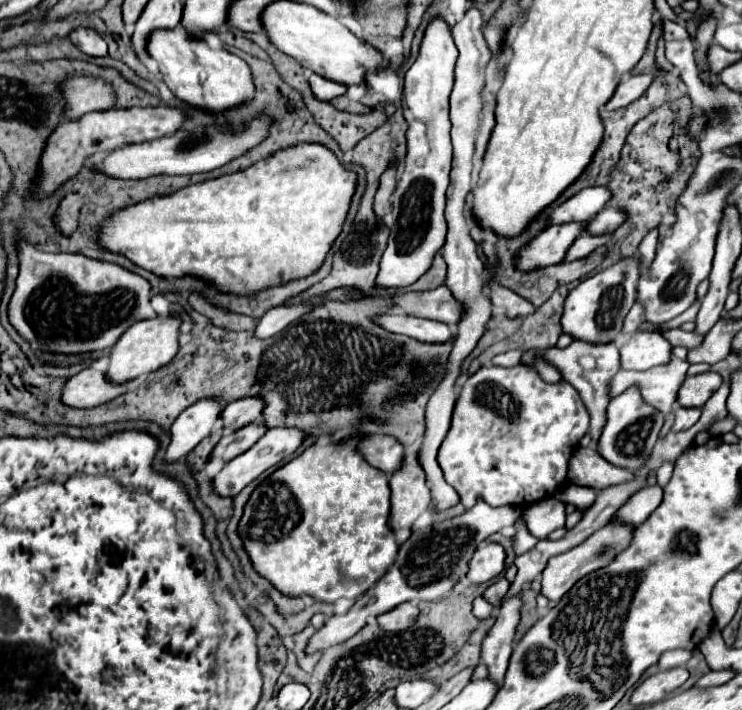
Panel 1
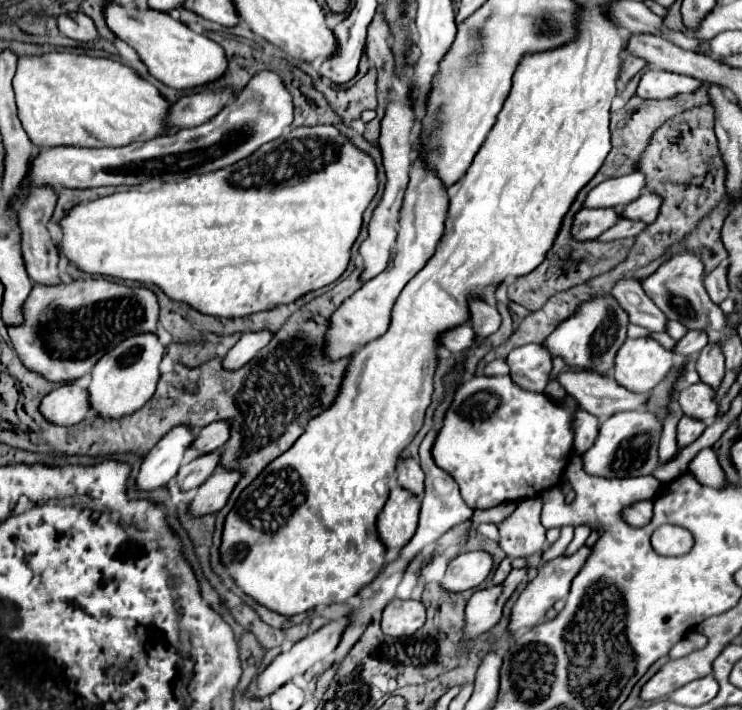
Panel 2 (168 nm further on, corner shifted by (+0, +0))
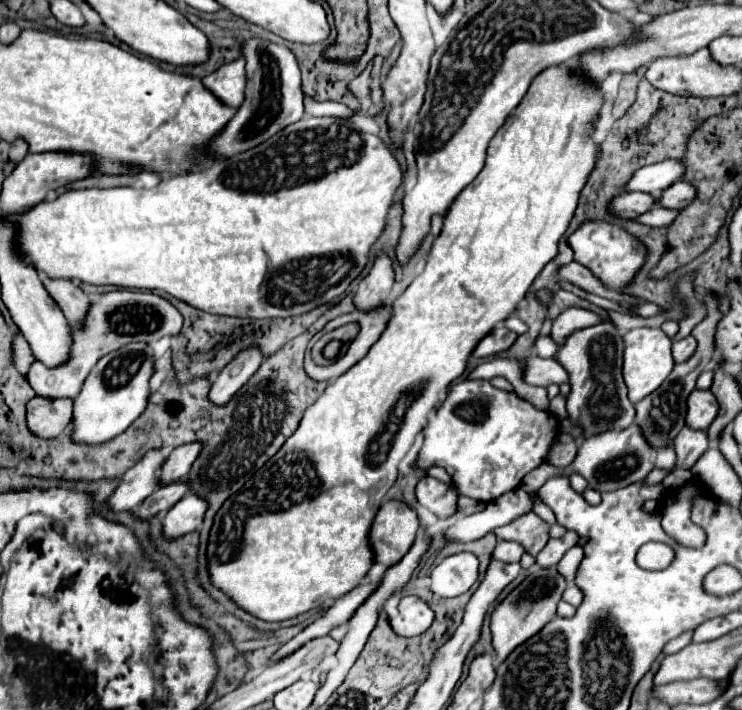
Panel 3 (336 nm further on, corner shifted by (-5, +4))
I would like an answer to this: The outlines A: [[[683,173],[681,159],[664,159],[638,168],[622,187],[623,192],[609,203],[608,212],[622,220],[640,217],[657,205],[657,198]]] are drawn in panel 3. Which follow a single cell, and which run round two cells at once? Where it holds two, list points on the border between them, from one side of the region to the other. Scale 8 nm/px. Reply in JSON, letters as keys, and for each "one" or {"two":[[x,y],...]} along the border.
{"A":{"two":[[623,191],[637,190],[649,192],[656,199]]}}

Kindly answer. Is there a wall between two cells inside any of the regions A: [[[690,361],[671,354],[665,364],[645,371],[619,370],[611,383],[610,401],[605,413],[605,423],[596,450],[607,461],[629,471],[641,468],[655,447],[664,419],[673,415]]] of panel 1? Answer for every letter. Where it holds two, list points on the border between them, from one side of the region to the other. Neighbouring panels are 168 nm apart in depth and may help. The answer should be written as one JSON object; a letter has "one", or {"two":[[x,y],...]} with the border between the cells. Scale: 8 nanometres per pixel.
{"A":{"two":[[610,399],[629,385],[636,384],[641,391],[642,397],[665,417]]}}

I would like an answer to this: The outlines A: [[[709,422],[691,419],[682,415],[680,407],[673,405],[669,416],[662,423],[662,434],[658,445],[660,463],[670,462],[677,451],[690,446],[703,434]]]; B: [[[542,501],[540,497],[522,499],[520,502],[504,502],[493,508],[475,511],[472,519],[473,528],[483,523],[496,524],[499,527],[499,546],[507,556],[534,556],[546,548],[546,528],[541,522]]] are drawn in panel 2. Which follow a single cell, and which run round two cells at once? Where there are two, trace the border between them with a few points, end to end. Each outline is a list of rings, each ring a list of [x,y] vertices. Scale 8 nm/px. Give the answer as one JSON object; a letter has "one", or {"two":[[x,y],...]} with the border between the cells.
{"A":{"two":[[682,415],[675,425],[675,441],[679,447]]},"B":{"two":[[517,502],[514,510],[496,524]]}}

